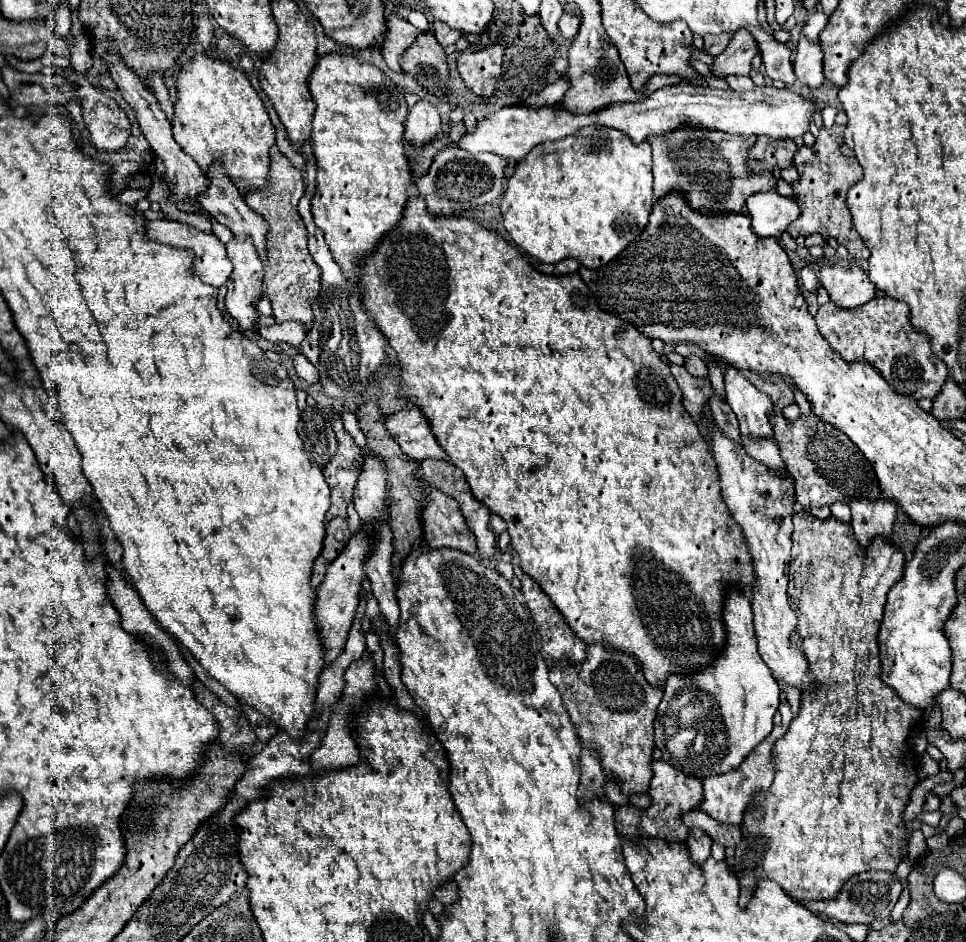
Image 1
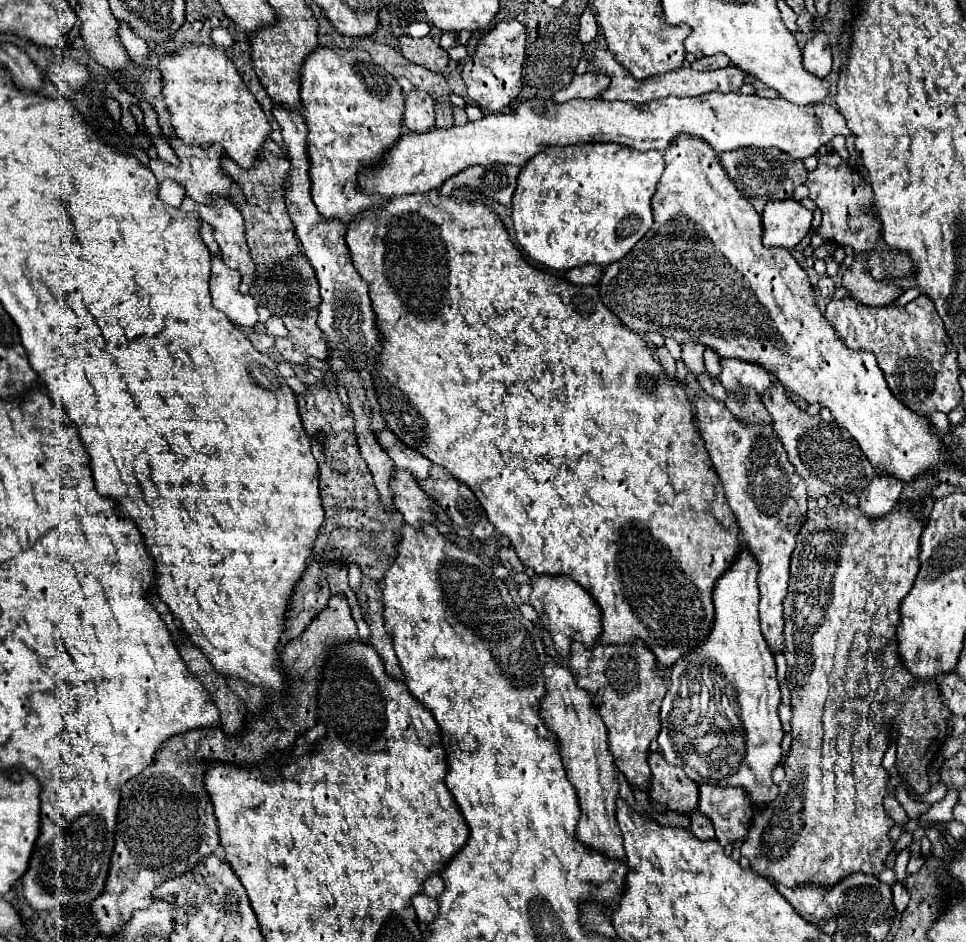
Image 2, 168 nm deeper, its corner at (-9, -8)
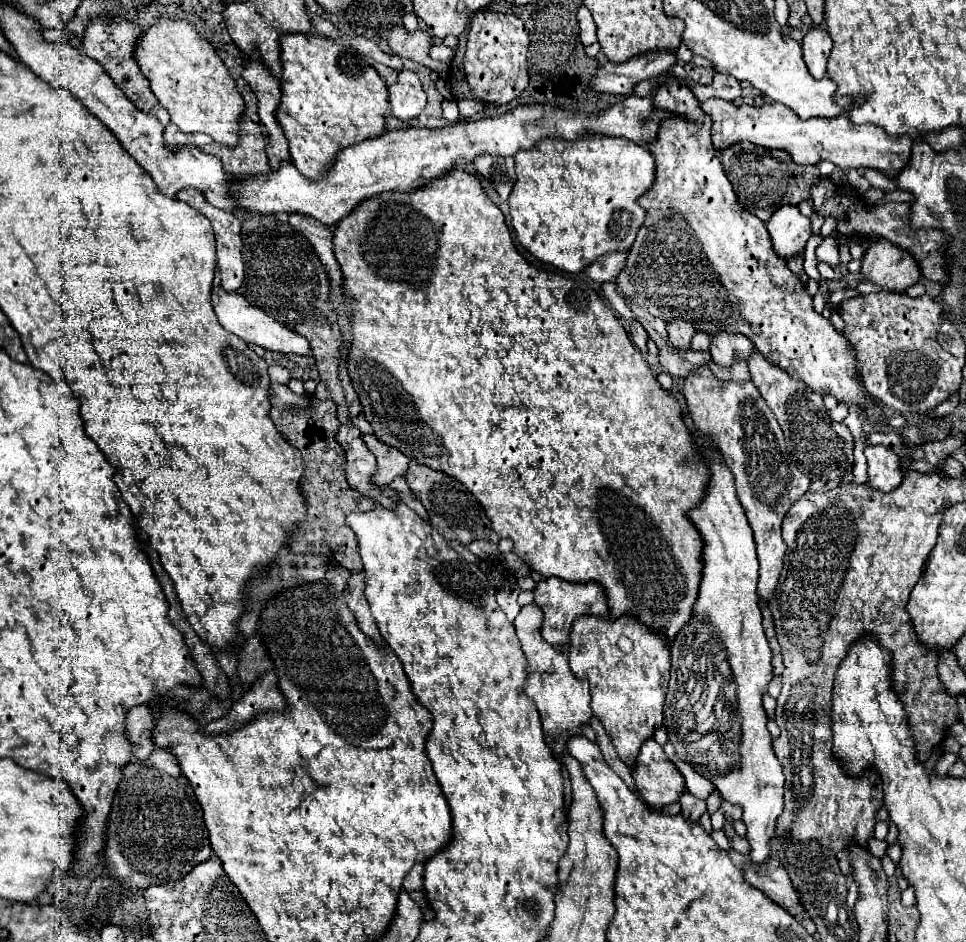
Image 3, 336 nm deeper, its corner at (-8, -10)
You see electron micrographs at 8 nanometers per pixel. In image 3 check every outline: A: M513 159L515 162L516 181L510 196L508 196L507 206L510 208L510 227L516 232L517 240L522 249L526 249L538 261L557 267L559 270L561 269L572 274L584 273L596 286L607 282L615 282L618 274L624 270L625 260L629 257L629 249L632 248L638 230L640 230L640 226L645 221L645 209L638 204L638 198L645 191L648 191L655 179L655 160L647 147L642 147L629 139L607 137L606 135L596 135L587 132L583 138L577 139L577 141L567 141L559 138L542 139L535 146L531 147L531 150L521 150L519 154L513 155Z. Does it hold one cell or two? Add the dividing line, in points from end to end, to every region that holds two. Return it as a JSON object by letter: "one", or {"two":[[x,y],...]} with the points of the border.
{"A":{"two":[[628,250],[615,250],[604,254],[589,264],[583,270],[584,272]]}}

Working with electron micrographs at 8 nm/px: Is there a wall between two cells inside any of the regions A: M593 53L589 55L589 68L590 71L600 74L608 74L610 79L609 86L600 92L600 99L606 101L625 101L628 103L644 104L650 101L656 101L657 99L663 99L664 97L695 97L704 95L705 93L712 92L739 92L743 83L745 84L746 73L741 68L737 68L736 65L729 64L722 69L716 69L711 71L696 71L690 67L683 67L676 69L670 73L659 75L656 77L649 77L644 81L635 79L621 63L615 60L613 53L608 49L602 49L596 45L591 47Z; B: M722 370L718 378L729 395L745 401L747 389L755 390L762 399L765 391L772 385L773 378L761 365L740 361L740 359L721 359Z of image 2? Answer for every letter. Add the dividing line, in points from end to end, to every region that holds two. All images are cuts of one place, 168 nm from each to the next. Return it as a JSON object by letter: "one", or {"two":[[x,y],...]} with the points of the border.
{"A":"one","B":"one"}

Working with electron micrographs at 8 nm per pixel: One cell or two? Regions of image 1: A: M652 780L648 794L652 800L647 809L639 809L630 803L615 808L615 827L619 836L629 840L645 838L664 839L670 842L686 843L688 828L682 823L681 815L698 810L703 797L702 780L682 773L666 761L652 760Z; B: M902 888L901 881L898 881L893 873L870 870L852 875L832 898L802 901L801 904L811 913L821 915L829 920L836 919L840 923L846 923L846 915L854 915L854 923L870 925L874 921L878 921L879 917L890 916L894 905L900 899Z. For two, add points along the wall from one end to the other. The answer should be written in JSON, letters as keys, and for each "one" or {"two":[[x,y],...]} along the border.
{"A":"one","B":"one"}

